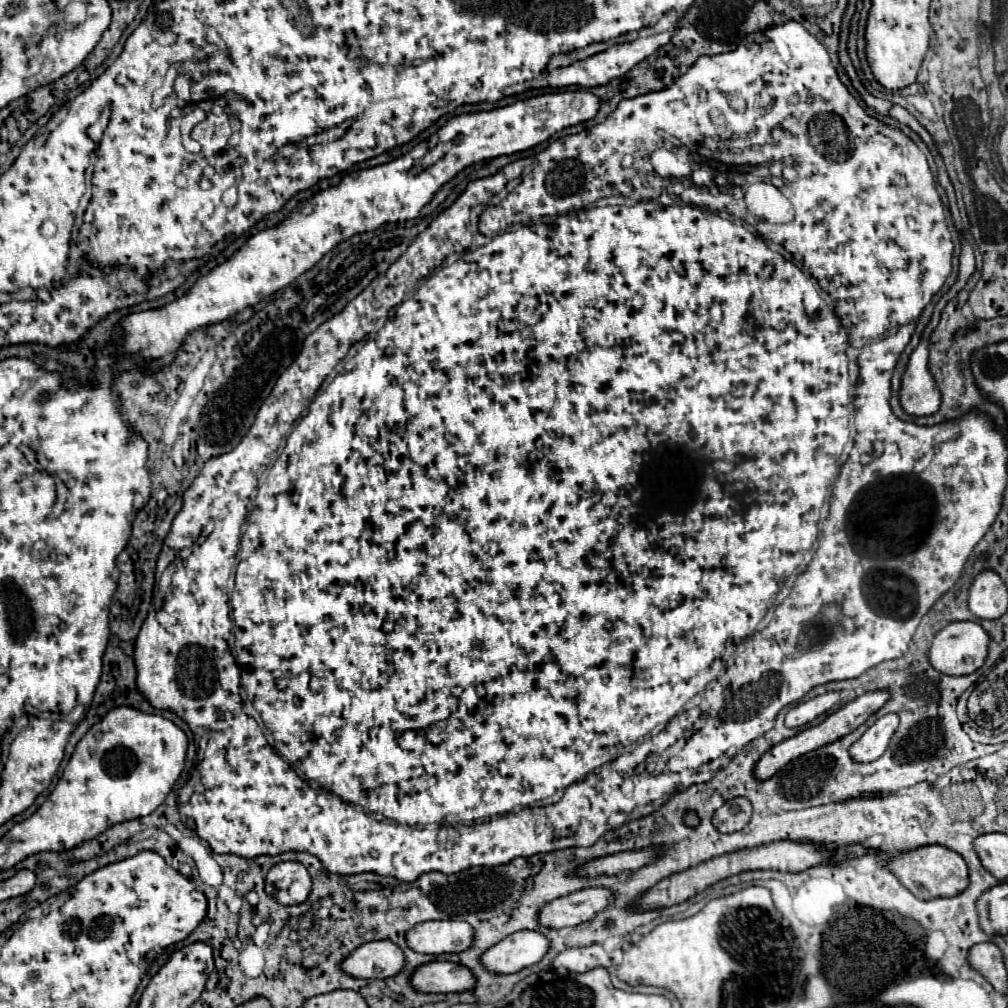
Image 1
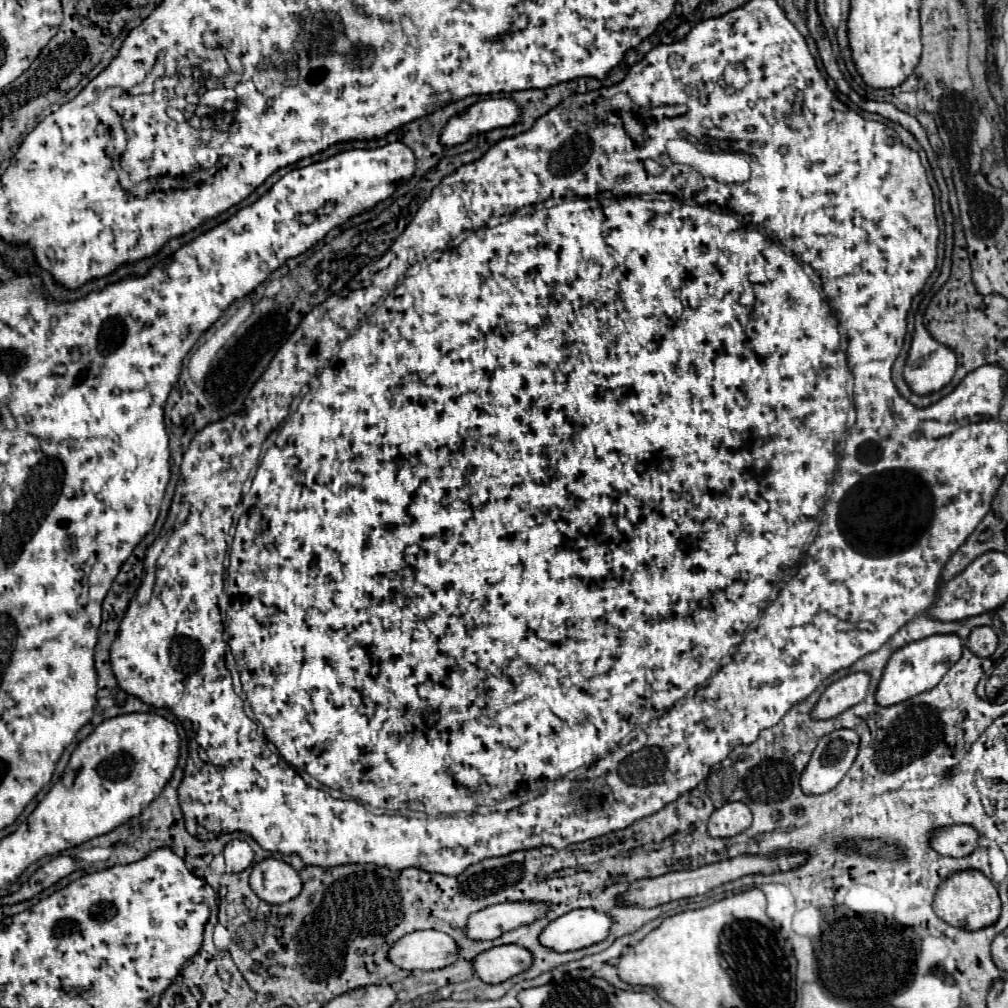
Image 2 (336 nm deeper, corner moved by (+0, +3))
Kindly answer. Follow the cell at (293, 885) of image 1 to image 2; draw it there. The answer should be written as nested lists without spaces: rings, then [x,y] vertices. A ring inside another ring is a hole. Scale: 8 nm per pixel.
[[[267,858],[253,866],[249,876],[251,890],[267,904],[285,904],[301,892],[299,874],[283,860]]]

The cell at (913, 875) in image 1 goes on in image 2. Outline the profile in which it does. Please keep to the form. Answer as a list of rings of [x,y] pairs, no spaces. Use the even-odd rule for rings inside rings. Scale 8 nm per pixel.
[[[969,870],[969,872],[955,872],[949,876],[937,890],[933,900],[933,910],[939,918],[943,918],[947,924],[963,930],[981,930],[999,920],[1001,914],[1001,900],[997,894],[997,888],[991,884],[987,876],[981,872]]]

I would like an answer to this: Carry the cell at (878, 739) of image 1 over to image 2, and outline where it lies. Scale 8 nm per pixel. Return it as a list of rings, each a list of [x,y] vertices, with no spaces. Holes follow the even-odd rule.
[[[835,730],[819,738],[809,764],[801,772],[799,786],[805,794],[825,794],[835,788],[851,768],[859,750],[855,730]]]

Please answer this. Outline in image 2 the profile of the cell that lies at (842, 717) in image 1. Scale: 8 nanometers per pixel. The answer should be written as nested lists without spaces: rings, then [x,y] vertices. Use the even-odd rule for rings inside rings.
[[[937,634],[937,636],[929,636],[899,648],[885,666],[883,678],[875,694],[877,702],[881,706],[891,706],[931,690],[933,686],[939,684],[939,680],[947,674],[947,670],[961,658],[961,650],[963,650],[963,644],[957,634]]]

